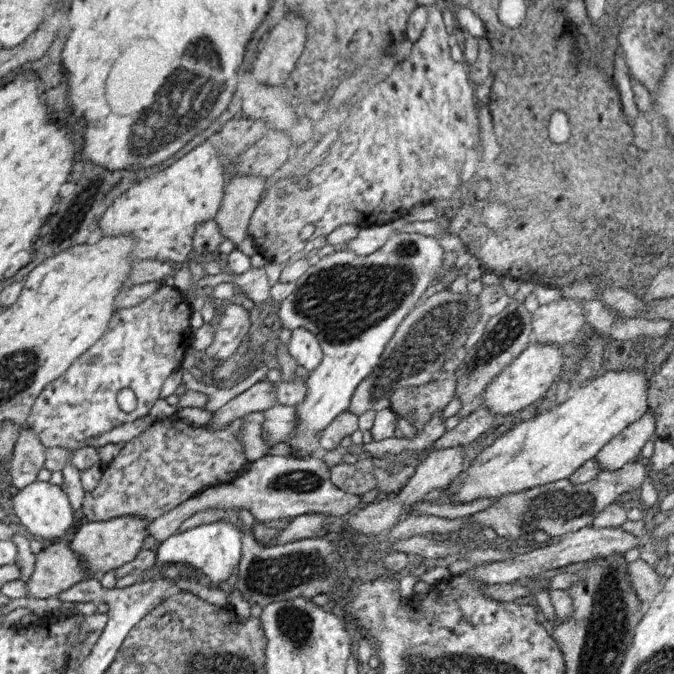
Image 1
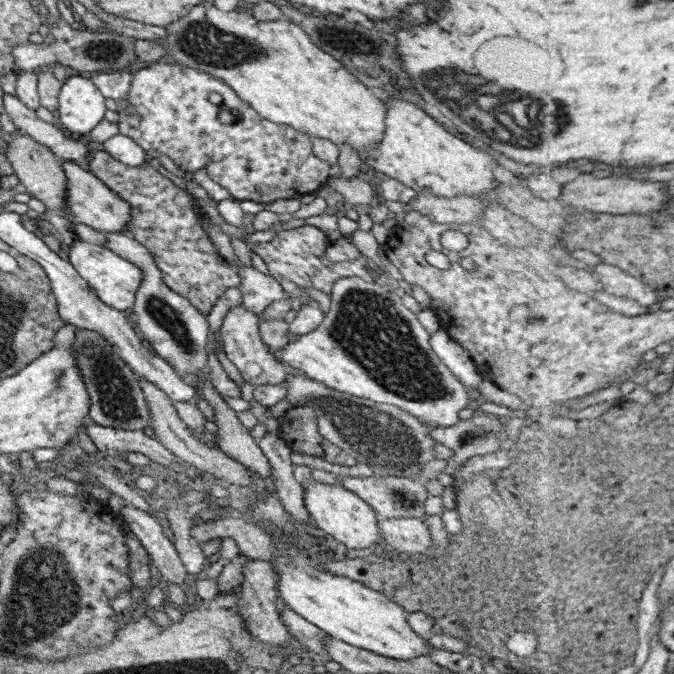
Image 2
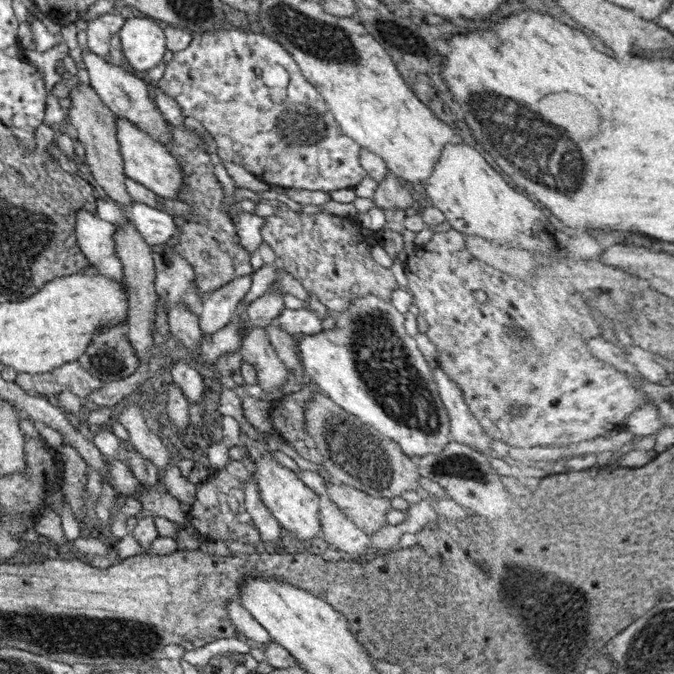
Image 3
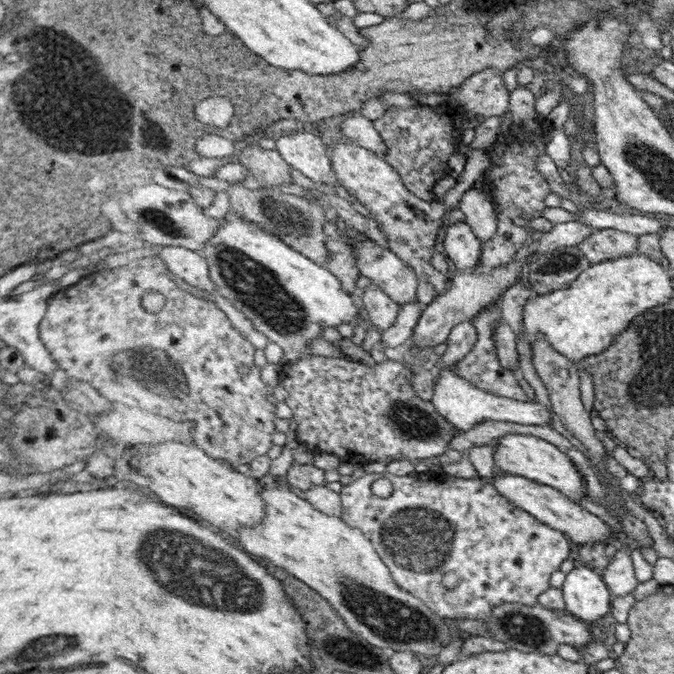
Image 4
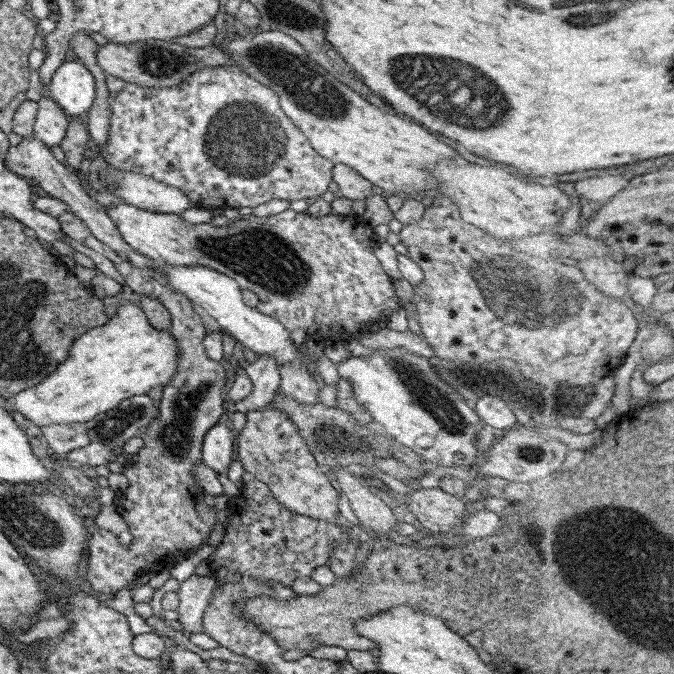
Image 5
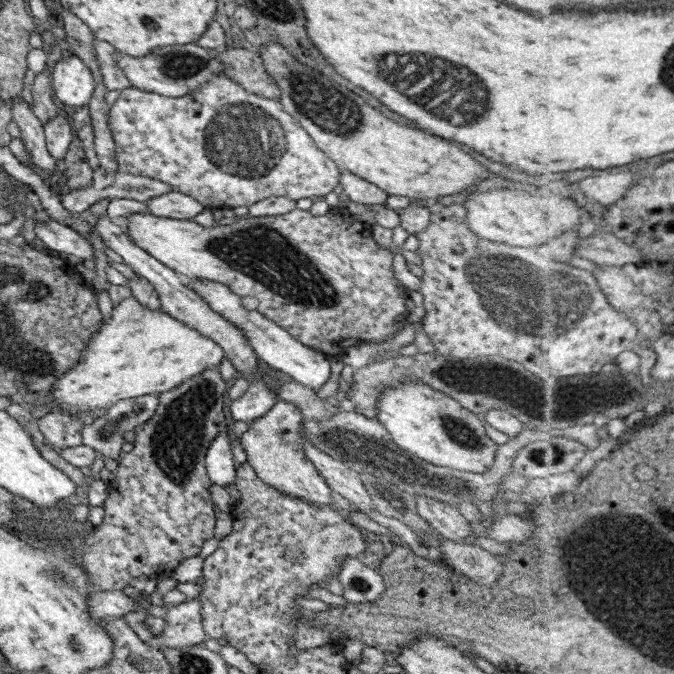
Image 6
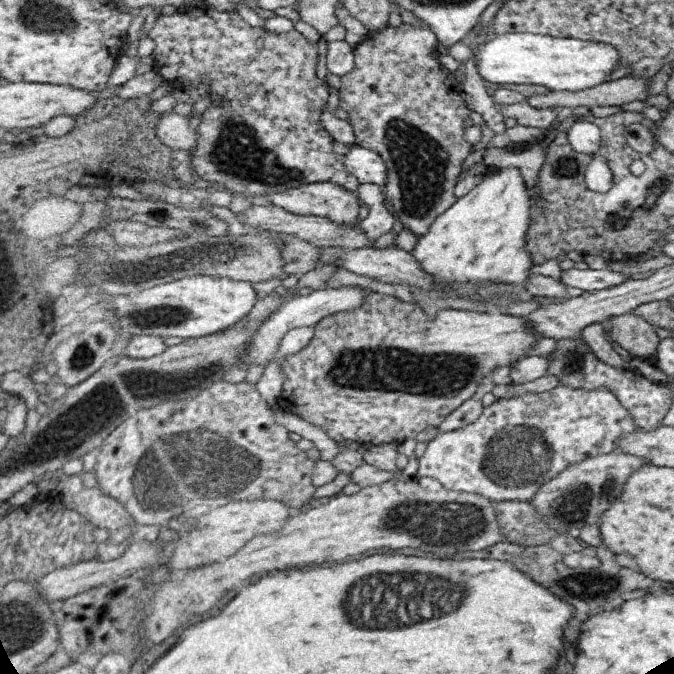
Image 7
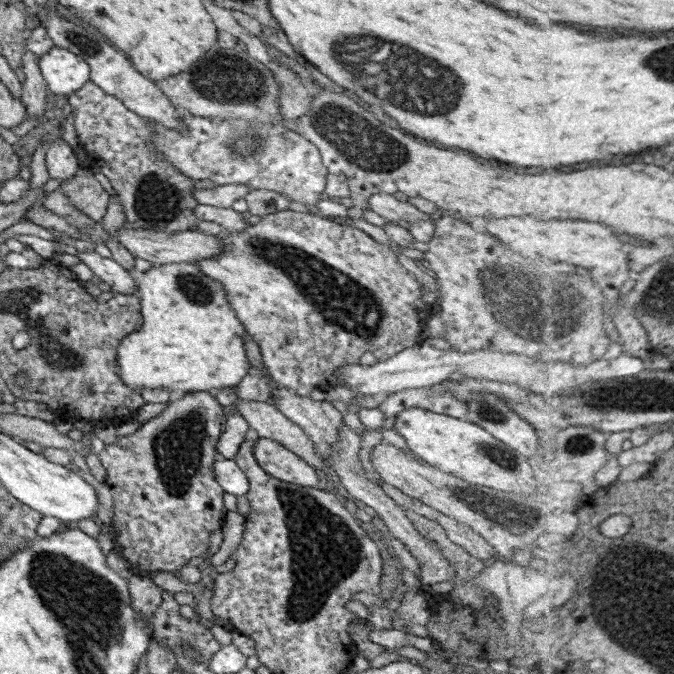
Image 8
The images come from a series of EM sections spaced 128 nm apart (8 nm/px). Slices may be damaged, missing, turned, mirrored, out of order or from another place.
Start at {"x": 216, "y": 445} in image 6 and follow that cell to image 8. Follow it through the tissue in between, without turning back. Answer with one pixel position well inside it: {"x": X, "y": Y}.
{"x": 231, "y": 477}

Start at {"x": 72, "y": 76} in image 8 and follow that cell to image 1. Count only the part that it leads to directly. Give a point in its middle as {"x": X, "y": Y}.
{"x": 44, "y": 508}

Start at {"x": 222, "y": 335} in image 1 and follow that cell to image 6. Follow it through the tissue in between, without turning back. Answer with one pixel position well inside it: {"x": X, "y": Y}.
{"x": 322, "y": 278}

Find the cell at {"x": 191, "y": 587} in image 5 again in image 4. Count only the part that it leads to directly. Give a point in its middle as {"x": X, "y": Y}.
{"x": 483, "y": 94}

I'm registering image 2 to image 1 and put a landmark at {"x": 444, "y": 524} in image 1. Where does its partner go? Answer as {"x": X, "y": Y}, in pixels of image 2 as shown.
{"x": 194, "y": 498}

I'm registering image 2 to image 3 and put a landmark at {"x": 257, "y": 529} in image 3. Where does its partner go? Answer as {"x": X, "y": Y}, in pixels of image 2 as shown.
{"x": 305, "y": 542}

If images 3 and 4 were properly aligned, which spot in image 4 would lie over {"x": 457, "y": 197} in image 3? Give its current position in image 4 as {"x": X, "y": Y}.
{"x": 246, "y": 497}

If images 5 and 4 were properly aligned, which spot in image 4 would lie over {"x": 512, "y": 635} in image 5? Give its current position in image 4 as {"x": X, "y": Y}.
{"x": 177, "y": 31}

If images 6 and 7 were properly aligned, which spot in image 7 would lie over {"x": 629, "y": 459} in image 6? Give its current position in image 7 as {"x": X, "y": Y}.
{"x": 24, "y": 383}

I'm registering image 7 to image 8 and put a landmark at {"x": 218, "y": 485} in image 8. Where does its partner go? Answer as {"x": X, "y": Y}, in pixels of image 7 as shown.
{"x": 363, "y": 149}

